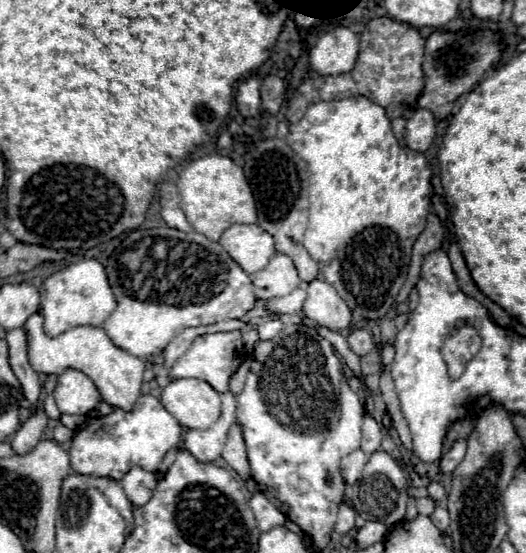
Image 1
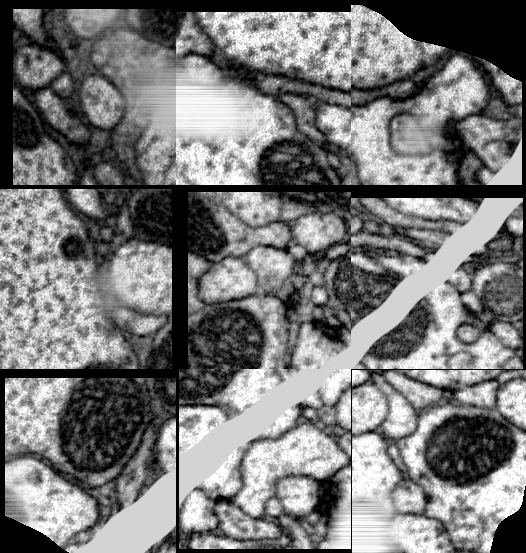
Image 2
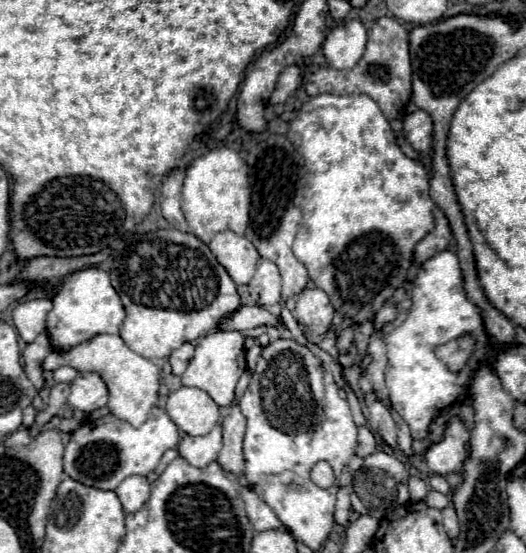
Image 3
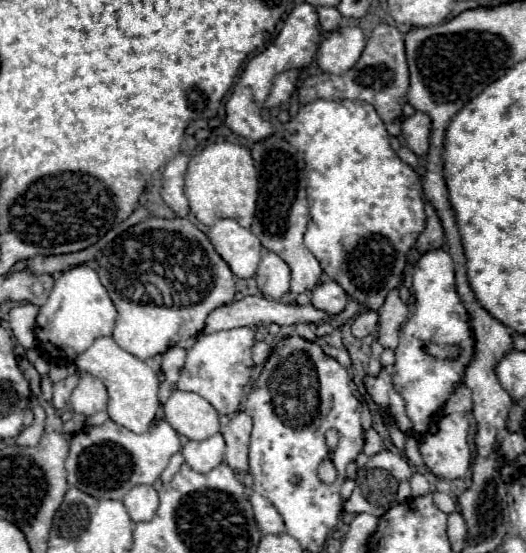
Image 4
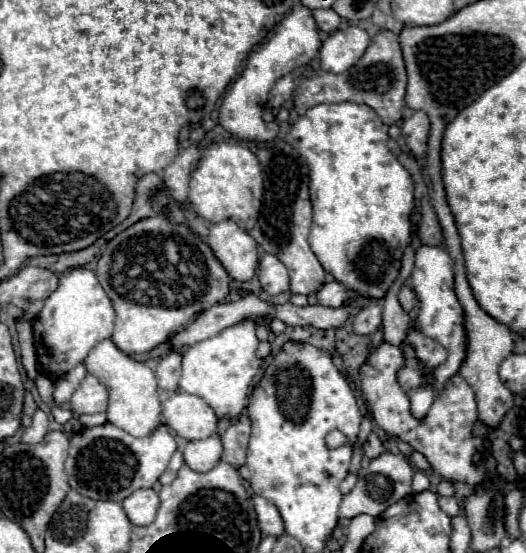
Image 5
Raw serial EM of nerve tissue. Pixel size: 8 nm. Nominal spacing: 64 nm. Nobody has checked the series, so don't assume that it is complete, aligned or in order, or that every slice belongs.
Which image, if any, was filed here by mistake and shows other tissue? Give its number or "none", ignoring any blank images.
none

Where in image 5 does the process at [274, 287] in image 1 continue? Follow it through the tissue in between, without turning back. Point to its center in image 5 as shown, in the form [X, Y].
[274, 277]

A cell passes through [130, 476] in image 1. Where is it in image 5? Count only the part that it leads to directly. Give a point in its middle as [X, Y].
[141, 507]

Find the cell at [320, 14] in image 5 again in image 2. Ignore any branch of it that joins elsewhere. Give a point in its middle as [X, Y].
[63, 85]

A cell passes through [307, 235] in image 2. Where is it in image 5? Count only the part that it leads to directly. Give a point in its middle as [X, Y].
[333, 295]

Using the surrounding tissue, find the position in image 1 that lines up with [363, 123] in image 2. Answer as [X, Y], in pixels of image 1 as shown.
[446, 303]

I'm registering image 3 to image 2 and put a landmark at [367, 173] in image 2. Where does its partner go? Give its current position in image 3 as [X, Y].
[398, 340]

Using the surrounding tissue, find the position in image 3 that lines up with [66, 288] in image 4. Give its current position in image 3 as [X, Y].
[76, 290]

